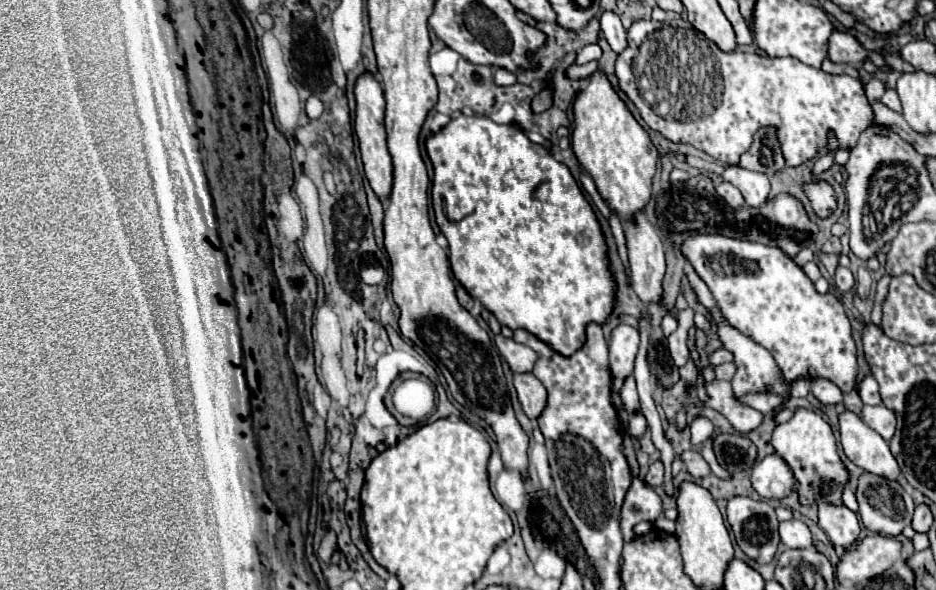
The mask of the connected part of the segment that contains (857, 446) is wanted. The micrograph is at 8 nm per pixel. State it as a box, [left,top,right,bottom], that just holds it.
[839,412,901,480]

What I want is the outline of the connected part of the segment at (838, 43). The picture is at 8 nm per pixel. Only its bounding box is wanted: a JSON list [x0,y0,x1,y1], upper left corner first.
[829,30,885,68]

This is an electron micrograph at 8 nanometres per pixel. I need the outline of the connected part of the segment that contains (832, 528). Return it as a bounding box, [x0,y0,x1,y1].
[819,504,859,548]

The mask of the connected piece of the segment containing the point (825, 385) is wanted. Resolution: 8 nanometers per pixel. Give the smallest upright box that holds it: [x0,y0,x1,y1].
[811,380,843,406]

